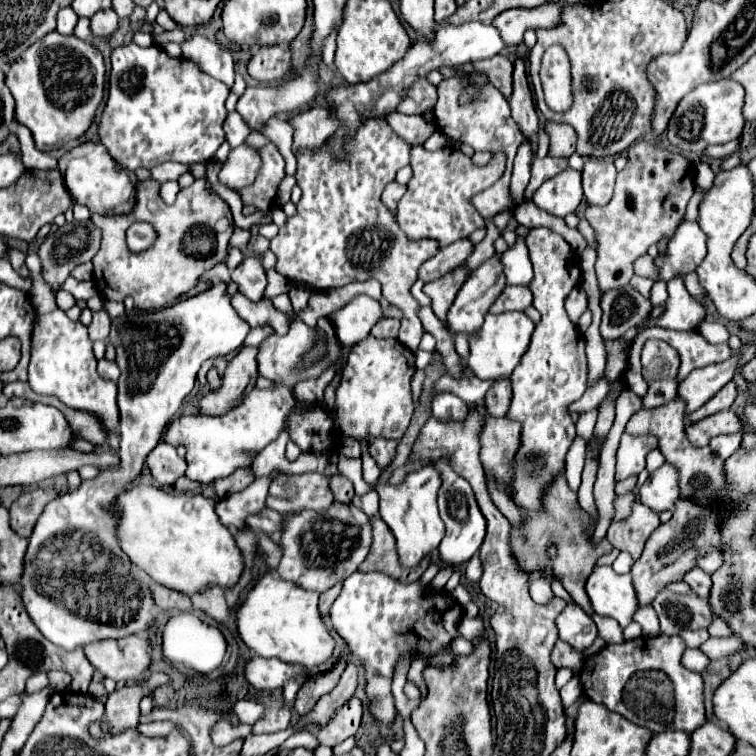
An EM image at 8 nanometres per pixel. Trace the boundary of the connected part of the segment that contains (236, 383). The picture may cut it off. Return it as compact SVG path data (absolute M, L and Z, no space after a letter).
M243 346L225 368L223 384L215 394L207 394L199 400L199 414L223 416L239 406L243 392L257 378L257 348Z

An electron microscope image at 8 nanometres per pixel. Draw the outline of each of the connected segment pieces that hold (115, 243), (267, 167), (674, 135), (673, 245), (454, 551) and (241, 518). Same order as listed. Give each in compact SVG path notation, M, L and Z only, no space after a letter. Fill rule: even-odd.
M155 180L139 182L137 204L131 214L91 216L91 222L99 224L103 236L101 248L93 258L93 276L99 288L97 292L107 300L123 300L125 296L131 296L135 300L135 308L139 310L159 310L171 306L181 294L189 292L203 272L227 258L229 238L233 234L233 216L229 206L219 196L205 190L205 180L195 180L193 186L183 188L173 206L165 206L157 190ZM133 222L151 222L159 234L157 242L141 254L129 252L125 244L125 230Z
M273 142L265 144L257 150L261 156L261 168L255 176L255 182L251 186L239 188L237 194L241 196L243 204L249 202L271 202L271 204L251 204L259 210L269 210L275 202L279 182L285 178L285 160L277 146Z
M723 78L717 82L699 84L695 90L685 94L671 116L667 126L669 142L681 152L701 152L711 144L725 144L733 138L739 138L745 126L745 118L741 114L743 108L743 86L731 78Z
M683 222L667 246L665 258L655 258L661 280L693 272L707 254L707 234L697 222Z
M439 460L433 466L441 472L441 478L443 478L443 484L439 490L439 514L445 522L445 528L447 528L445 538L439 544L439 558L445 566L461 566L473 554L477 554L479 546L483 544L483 538L487 532L487 520L477 506L471 484L465 478L457 476L445 460Z
M275 470L275 474L269 474L267 478L255 478L245 490L219 500L215 510L221 522L235 530L247 530L245 520L253 514L259 514L265 508L269 486L277 476L279 476L279 470Z

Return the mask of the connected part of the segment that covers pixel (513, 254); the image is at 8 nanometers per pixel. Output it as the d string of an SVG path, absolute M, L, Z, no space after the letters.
M517 238L513 246L509 246L503 254L499 254L499 260L503 264L507 284L527 286L533 279L533 267L523 238Z

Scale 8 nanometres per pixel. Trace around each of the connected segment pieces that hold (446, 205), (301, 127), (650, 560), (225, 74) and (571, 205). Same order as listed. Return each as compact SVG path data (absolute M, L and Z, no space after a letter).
M413 146L411 168L413 178L409 180L407 192L397 208L399 228L409 240L431 238L437 240L439 246L449 246L455 240L467 238L473 230L485 224L481 214L471 204L471 198L501 178L505 170L505 154L497 152L487 166L475 166L459 148L441 148L429 152L423 146Z
M321 106L303 110L287 118L287 122L293 126L293 154L303 148L319 148L339 128L339 122L329 116L327 108Z
M679 498L675 514L669 522L661 524L651 538L645 544L645 550L641 558L633 564L631 576L633 584L637 590L639 604L651 604L653 598L663 590L667 582L679 582L687 570L691 570L695 560L711 550L723 550L721 548L721 536L719 536L719 522L721 522L721 512L713 508L705 508L695 504L693 500Z
M193 34L187 36L187 40L181 44L183 56L195 62L205 74L211 74L213 78L219 78L223 84L229 88L233 86L235 80L235 70L233 70L233 56L227 48L221 44L201 36Z
M567 168L565 172L557 174L555 178L547 180L535 194L533 202L555 216L567 216L577 210L577 206L583 200L581 190L581 172Z

